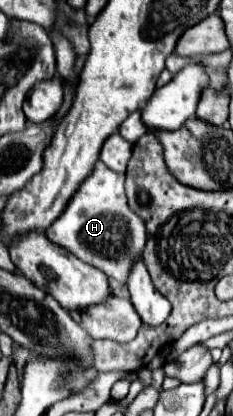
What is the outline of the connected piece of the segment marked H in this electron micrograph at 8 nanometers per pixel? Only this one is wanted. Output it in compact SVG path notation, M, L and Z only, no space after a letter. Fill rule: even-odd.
M97 161L77 193L69 199L65 211L45 229L49 241L65 247L105 275L115 277L119 283L127 281L131 261L141 255L145 247L145 223L129 209L123 183L125 173L117 173L103 165L103 161Z

